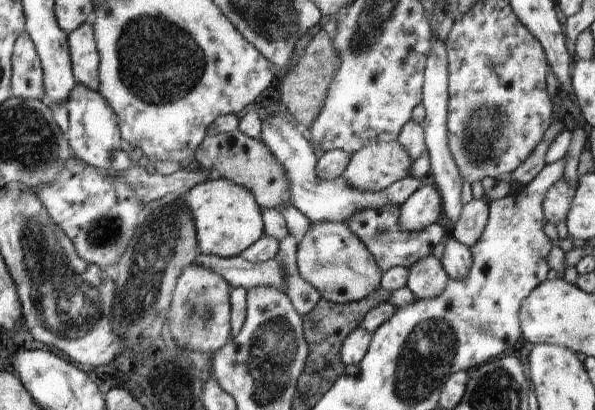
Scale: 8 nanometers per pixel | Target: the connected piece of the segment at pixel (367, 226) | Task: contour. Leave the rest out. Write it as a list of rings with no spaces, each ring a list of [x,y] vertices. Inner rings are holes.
[[[385,206],[380,210],[367,208],[355,212],[345,223],[347,227],[365,244],[371,252],[377,265],[382,272],[391,269],[393,266],[410,268],[416,261],[427,257],[443,241],[445,230],[443,226],[435,222],[424,230],[408,232],[400,228],[399,206]]]

